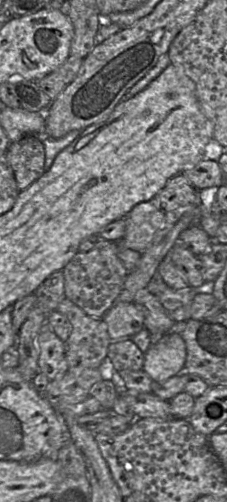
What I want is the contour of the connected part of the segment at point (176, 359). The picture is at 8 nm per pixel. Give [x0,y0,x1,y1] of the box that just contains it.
[143,331,186,382]

